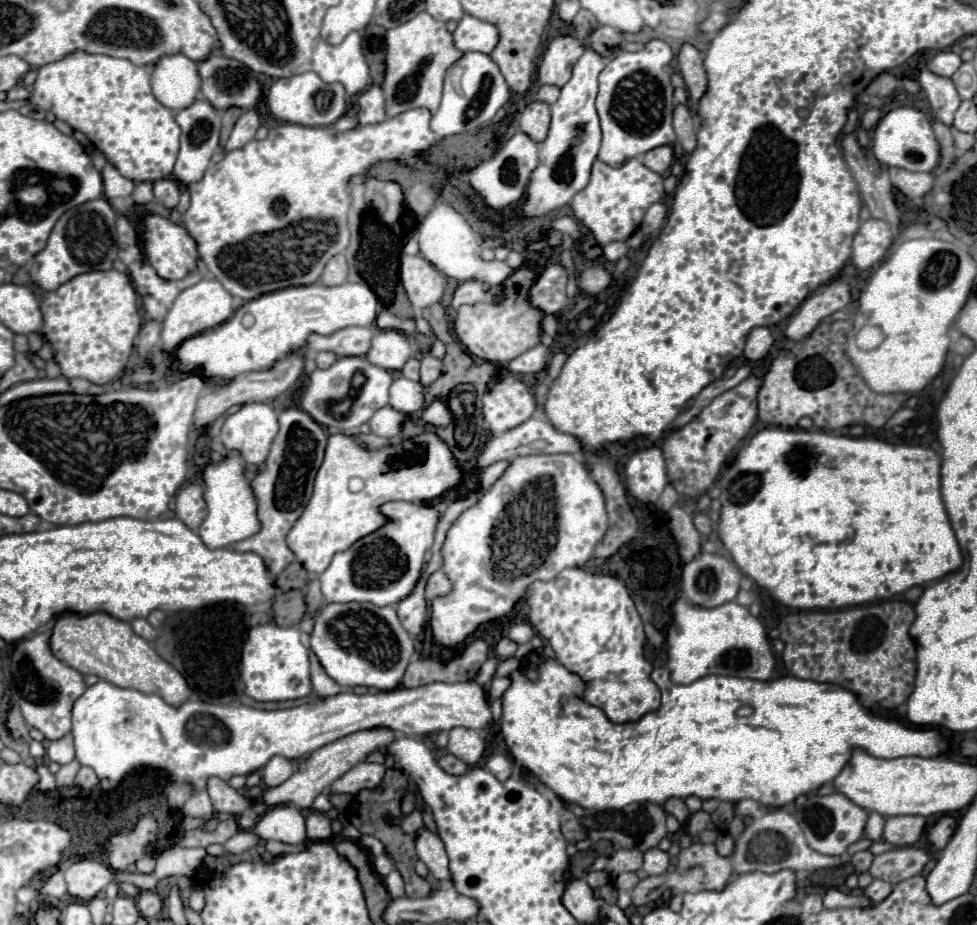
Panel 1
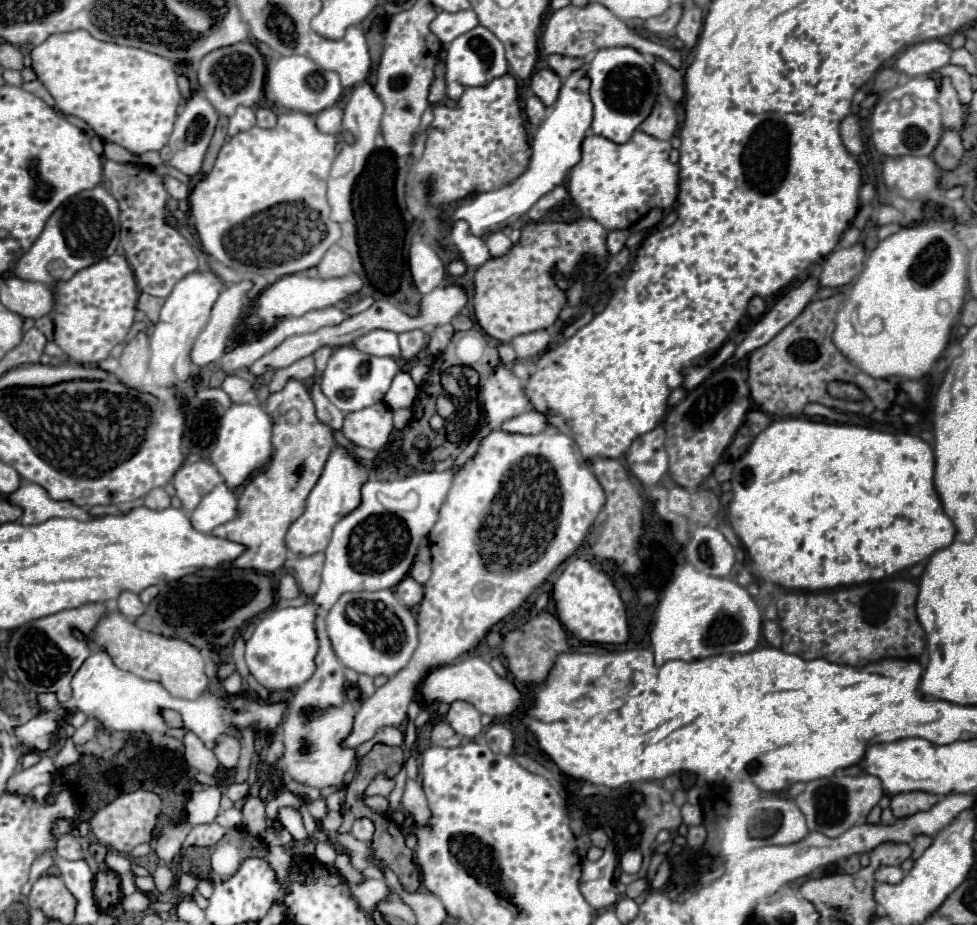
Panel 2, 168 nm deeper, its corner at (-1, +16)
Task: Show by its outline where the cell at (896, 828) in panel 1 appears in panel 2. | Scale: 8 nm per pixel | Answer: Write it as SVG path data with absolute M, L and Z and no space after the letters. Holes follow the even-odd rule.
M921 790L903 792L891 798L891 810L895 818L903 818L903 816L911 816L921 810L929 810L937 802L939 802L939 796L929 794L929 792L921 792Z

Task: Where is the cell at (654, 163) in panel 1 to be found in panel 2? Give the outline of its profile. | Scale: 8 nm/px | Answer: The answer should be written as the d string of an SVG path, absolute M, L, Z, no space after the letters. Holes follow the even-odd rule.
M663 92L657 94L657 104L653 106L653 112L641 122L639 128L659 140L669 140L675 134L677 130L675 106Z

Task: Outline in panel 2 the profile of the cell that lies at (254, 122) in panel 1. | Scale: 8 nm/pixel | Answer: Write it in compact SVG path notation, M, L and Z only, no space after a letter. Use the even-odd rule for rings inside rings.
M237 108L237 112L229 118L229 136L235 136L237 132L249 130L255 126L255 108Z

